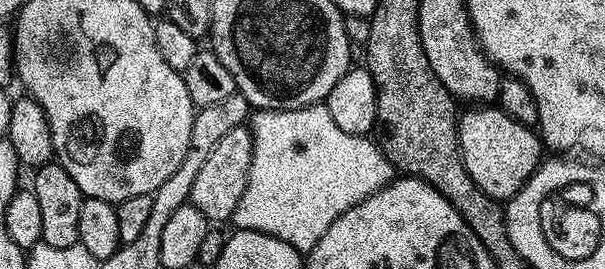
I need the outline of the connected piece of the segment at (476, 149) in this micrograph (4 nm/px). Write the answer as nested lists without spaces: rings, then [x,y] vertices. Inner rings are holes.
[[[474,106],[471,112],[463,111],[458,122],[458,151],[462,154],[462,164],[468,170],[472,182],[484,190],[493,200],[511,200],[534,173],[544,152],[539,133],[531,125],[516,122],[497,106]]]

